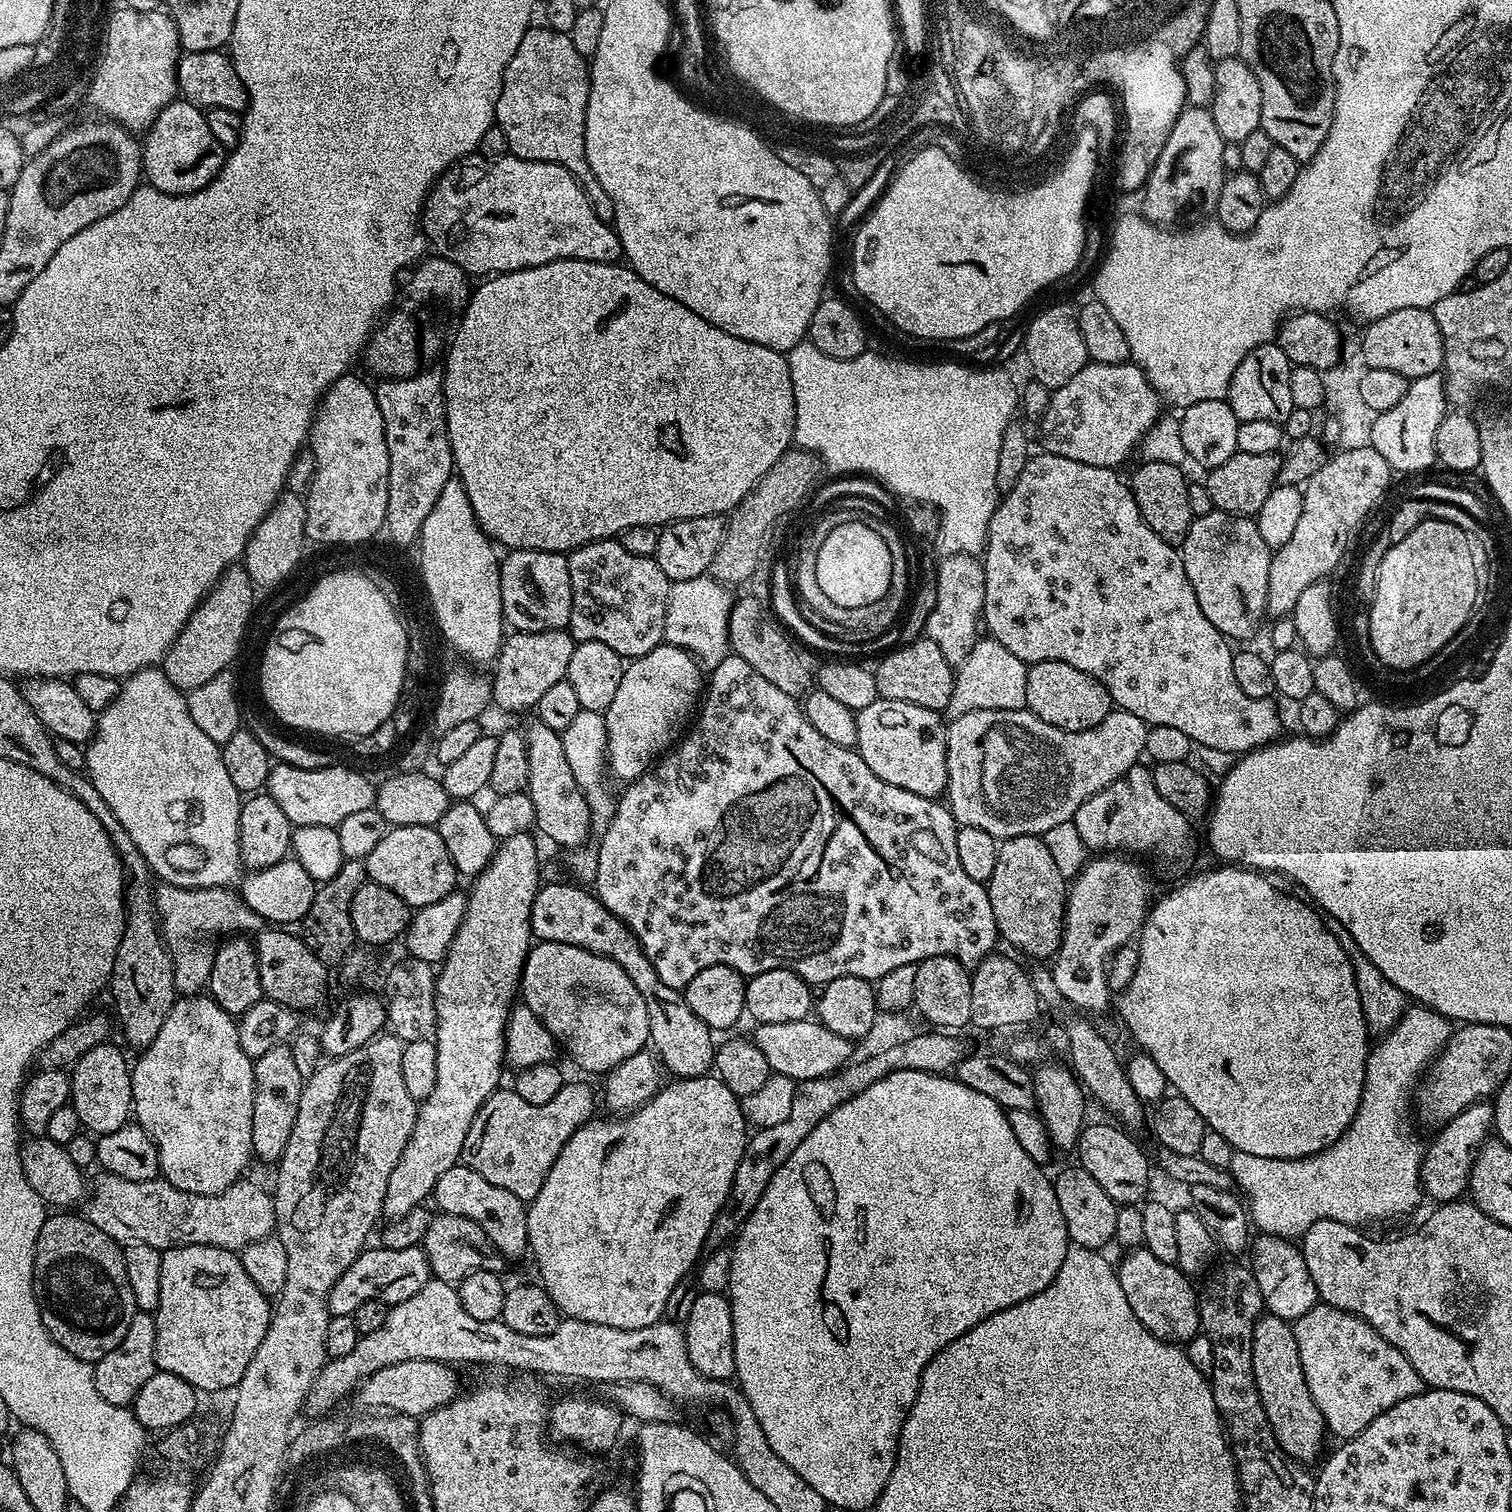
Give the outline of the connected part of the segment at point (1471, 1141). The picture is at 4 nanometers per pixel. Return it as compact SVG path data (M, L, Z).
M1481 1102L1466 1106L1462 1114L1450 1118L1439 1129L1440 1132L1432 1140L1432 1145L1427 1145L1424 1161L1420 1164L1420 1187L1423 1195L1428 1196L1437 1205L1448 1204L1452 1200L1461 1199L1468 1192L1468 1179L1480 1147L1489 1139L1493 1131L1494 1110L1492 1104Z

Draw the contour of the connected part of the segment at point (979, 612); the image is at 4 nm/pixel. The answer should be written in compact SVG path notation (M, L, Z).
M946 556L936 568L936 597L934 610L926 622L924 631L927 639L938 642L946 662L958 666L966 662L966 656L976 645L978 633L982 628L984 599L986 598L986 578L984 565L976 556Z

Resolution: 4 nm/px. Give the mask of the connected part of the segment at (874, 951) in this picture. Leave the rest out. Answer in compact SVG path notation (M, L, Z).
M735 654L728 655L725 660L718 662L716 668L711 669L709 676L712 677L709 680L707 677L706 691L703 693L698 715L695 717L695 720L697 719L696 725L694 725L694 720L691 727L687 729L686 735L671 751L659 757L648 771L643 772L637 780L631 781L625 787L628 789L621 796L619 794L615 801L615 812L606 824L608 829L605 830L604 837L600 840L600 849L596 848L594 852L597 860L594 881L596 899L602 901L606 910L613 912L635 934L646 958L650 958L650 966L654 966L658 978L662 978L662 982L666 982L666 986L683 990L697 974L702 974L702 970L706 970L706 966L718 966L719 964L730 966L745 978L757 976L766 970L785 968L791 972L797 972L803 980L808 981L809 985L826 986L834 978L842 978L843 976L856 976L869 982L879 982L883 976L890 974L890 970L898 970L898 966L906 966L907 964L917 965L920 961L931 956L949 956L957 960L959 964L963 964L965 968L972 970L987 956L993 955L995 948L992 947L998 944L998 933L994 922L994 910L990 910L988 889L985 885L974 882L974 878L968 877L966 870L962 870L962 862L958 862L958 842L956 841L958 825L956 819L952 817L952 813L939 799L922 798L918 794L910 794L910 790L902 790L902 786L890 786L890 782L882 782L882 778L878 778L878 774L874 774L874 770L870 770L870 766L866 766L866 762L862 762L859 752L842 746L834 746L834 742L830 742L830 738L822 738L822 734L818 734L818 730L814 730L814 726L810 726L810 722L805 718L801 701L797 697L784 693L783 690L778 690L778 686L774 686L766 678L762 678L762 674L758 674L758 670L754 670L754 666L750 666L750 662L745 662L743 658L738 658Z

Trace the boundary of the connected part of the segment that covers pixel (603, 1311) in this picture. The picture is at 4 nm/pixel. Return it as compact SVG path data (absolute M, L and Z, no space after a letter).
M715 1074L676 1078L671 1082L673 1084L665 1083L645 1104L627 1114L608 1118L612 1120L593 1118L581 1126L570 1142L562 1146L562 1154L554 1158L554 1166L550 1166L546 1182L542 1182L542 1190L538 1190L536 1197L527 1205L528 1247L540 1271L539 1283L567 1319L594 1322L598 1326L614 1326L618 1330L642 1330L642 1326L661 1323L670 1290L674 1290L674 1286L678 1286L678 1282L697 1267L711 1224L731 1192L734 1172L750 1137L750 1125L740 1109L741 1097L734 1095L730 1086L726 1086L726 1082L722 1082Z

